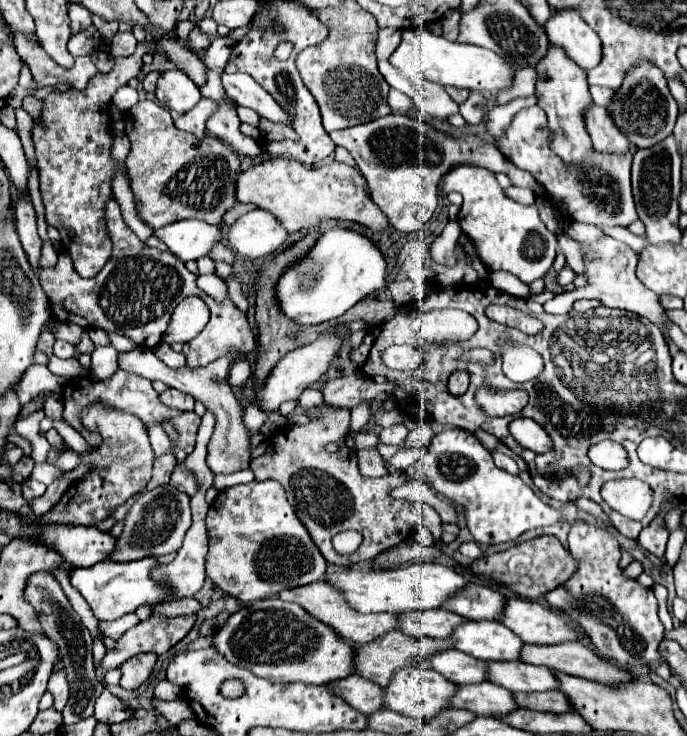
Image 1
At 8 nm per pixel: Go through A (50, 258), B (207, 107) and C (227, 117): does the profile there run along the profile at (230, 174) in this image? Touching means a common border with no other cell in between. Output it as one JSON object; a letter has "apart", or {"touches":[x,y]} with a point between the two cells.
{"A":"apart","B":{"touches":[188,132]},"C":{"touches":[224,142]}}

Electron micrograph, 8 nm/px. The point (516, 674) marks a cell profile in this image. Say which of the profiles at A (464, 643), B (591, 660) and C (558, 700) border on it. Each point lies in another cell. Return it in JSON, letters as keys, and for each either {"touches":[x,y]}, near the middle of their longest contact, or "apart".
{"A":{"touches":[501,660]},"B":{"touches":[536,664]},"C":{"touches":[535,691]}}

